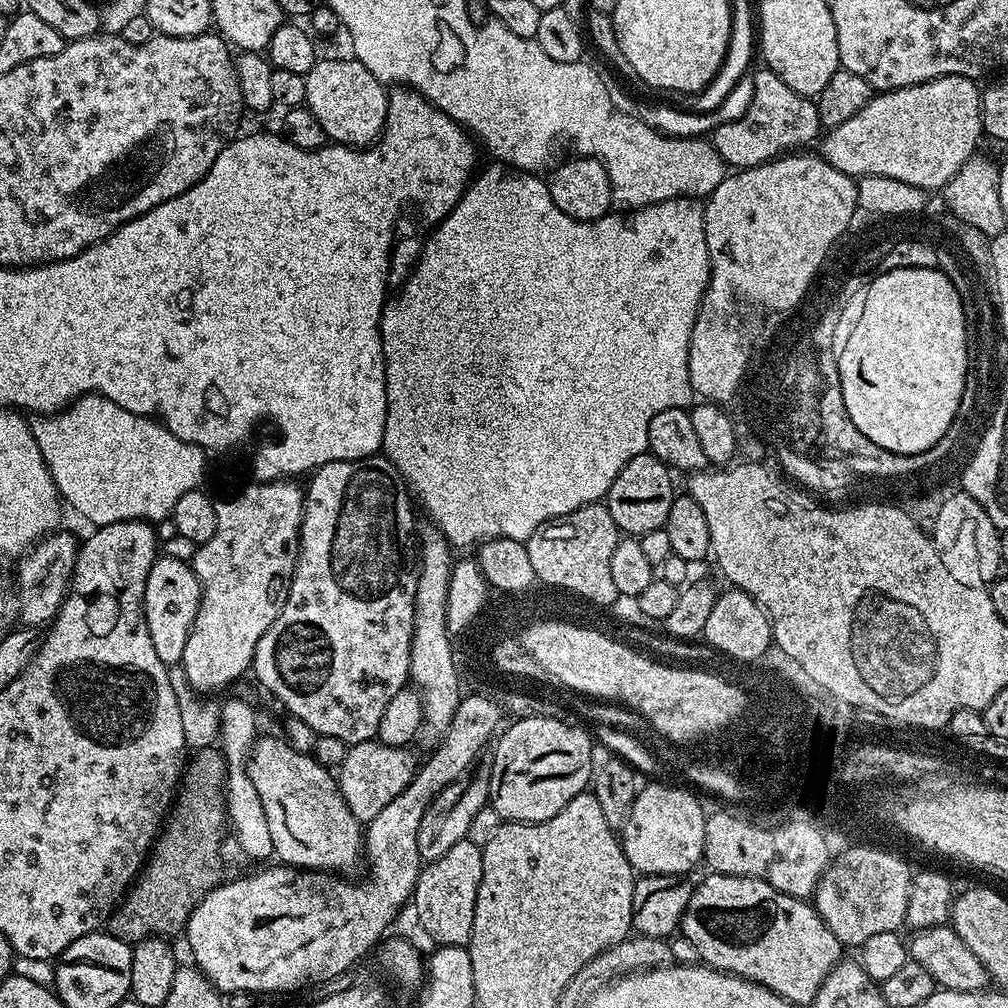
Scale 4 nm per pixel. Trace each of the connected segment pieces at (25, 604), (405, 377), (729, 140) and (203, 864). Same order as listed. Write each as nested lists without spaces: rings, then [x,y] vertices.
[[[57,530],[39,540],[19,557],[20,588],[18,584],[18,620],[24,626],[47,625],[56,619],[56,611],[62,606],[70,591],[78,540],[65,530]]]
[[[492,162],[492,165],[484,173],[482,172],[473,175],[462,194],[462,198],[450,210],[448,217],[433,227],[436,229],[433,230],[432,237],[427,237],[424,240],[424,251],[420,253],[420,260],[416,264],[416,269],[412,271],[412,277],[406,281],[403,288],[395,293],[396,300],[389,299],[385,303],[384,312],[380,315],[380,337],[384,343],[384,385],[386,386],[386,426],[384,427],[382,452],[387,456],[389,462],[400,471],[400,475],[404,477],[409,489],[414,493],[415,499],[419,503],[420,500],[424,503],[424,508],[428,511],[429,518],[432,519],[429,521],[439,528],[441,534],[452,546],[457,546],[456,544],[476,546],[481,542],[501,540],[502,538],[527,542],[534,534],[534,530],[543,528],[545,524],[558,520],[562,516],[569,516],[582,506],[603,501],[607,497],[610,486],[614,486],[614,478],[618,478],[618,470],[622,470],[622,466],[626,466],[626,462],[630,462],[630,458],[638,458],[638,454],[648,451],[650,418],[654,418],[654,414],[658,414],[662,410],[687,409],[693,403],[694,393],[688,369],[692,324],[700,312],[700,303],[704,301],[704,292],[708,288],[708,280],[712,277],[712,259],[706,250],[704,206],[699,199],[679,196],[657,204],[648,204],[645,208],[638,208],[627,214],[620,214],[624,216],[609,214],[594,221],[578,221],[570,215],[564,214],[554,204],[547,183],[543,179],[540,181],[539,175],[513,170],[499,162]]]
[[[767,66],[761,67],[761,72],[756,72],[753,75],[753,80],[753,101],[750,102],[746,112],[736,121],[726,122],[710,133],[710,143],[718,150],[718,154],[724,159],[724,163],[736,170],[766,164],[769,160],[775,160],[793,150],[803,149],[800,148],[803,144],[810,143],[812,139],[815,141],[822,132],[815,99],[790,90],[790,86],[786,86],[786,82],[782,82],[782,78],[778,78],[778,74],[774,74]]]
[[[211,746],[207,748],[197,748],[187,757],[186,763],[182,769],[179,785],[174,793],[171,809],[144,861],[144,866],[140,869],[134,883],[129,887],[122,903],[106,921],[106,930],[111,936],[118,938],[119,940],[125,940],[127,944],[135,946],[139,944],[140,941],[145,940],[148,936],[172,938],[172,935],[174,935],[175,932],[183,933],[188,927],[188,919],[193,910],[198,906],[198,902],[202,902],[202,898],[206,898],[206,894],[210,894],[210,890],[214,890],[225,879],[224,856],[220,851],[224,848],[224,824],[226,828],[225,784],[227,780],[228,764],[219,747]]]

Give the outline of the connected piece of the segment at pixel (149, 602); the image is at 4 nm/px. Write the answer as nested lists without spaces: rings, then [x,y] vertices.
[[[161,555],[152,564],[147,575],[146,590],[143,591],[144,617],[150,640],[158,658],[172,667],[184,659],[186,638],[192,629],[197,610],[200,608],[200,580],[191,565],[184,559]]]

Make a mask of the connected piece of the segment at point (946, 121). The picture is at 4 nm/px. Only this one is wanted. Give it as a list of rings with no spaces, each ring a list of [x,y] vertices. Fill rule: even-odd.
[[[943,76],[930,82],[896,88],[893,92],[881,92],[873,95],[872,100],[866,102],[866,106],[862,106],[858,114],[854,114],[854,118],[823,133],[819,141],[819,155],[827,164],[834,166],[834,170],[842,170],[842,174],[853,178],[881,176],[925,190],[943,189],[977,151],[976,143],[984,132],[984,114],[980,110],[981,95],[981,85],[975,79],[964,76]]]

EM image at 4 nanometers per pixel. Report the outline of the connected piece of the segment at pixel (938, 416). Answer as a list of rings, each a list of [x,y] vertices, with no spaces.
[[[892,269],[872,279],[866,289],[862,318],[838,362],[842,398],[858,430],[894,455],[917,455],[934,447],[954,422],[962,398],[967,381],[967,338],[962,298],[940,269]]]

